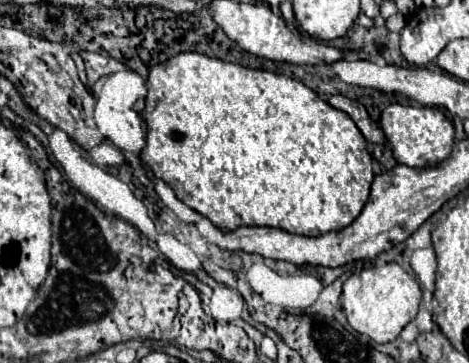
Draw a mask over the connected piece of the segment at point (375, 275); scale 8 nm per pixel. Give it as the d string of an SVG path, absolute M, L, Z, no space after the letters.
M384 263L370 265L362 269L360 275L352 275L346 279L342 291L342 309L354 331L358 331L360 335L368 335L376 343L390 343L416 317L420 299L422 291L418 281L398 263Z

